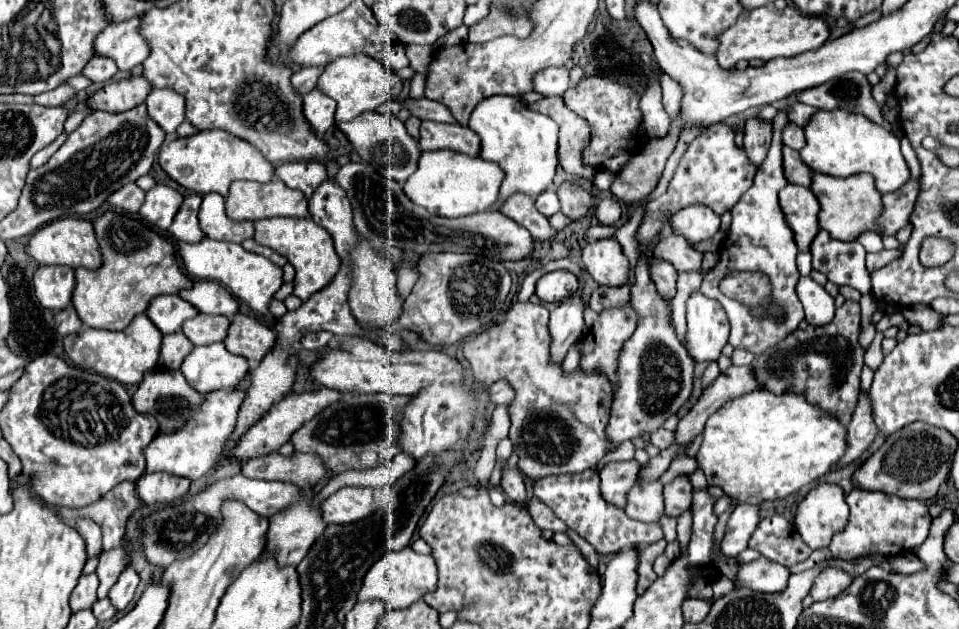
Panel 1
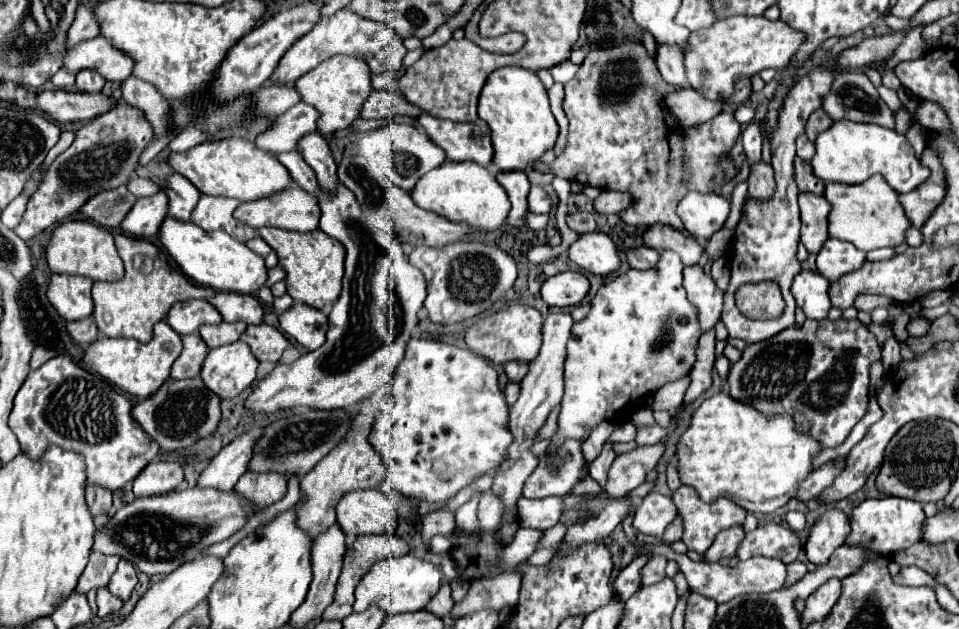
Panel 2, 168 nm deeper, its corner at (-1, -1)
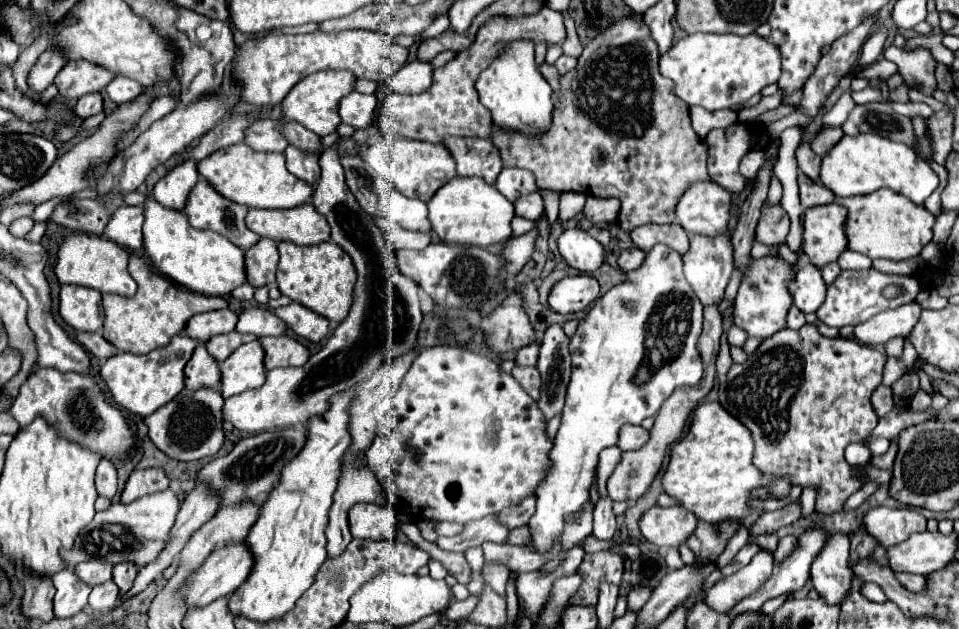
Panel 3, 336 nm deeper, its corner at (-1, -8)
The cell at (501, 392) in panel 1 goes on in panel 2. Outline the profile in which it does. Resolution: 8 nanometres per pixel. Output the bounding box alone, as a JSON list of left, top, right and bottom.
[505,361,527,383]

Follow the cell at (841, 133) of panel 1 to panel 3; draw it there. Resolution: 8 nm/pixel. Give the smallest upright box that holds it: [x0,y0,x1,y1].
[821,134,939,204]

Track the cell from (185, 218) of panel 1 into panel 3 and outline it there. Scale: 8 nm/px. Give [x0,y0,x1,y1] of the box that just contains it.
[153,160,199,210]

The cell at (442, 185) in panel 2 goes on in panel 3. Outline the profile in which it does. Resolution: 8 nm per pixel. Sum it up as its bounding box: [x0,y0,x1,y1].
[427,178,513,248]

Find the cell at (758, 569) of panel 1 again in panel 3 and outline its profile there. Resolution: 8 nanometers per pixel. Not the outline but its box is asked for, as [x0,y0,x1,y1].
[707,550,773,612]

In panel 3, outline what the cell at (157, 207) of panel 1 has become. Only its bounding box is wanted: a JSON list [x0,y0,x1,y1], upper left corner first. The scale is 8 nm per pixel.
[105,206,143,250]

